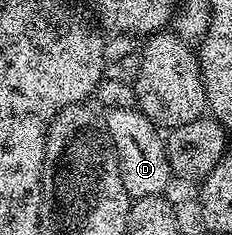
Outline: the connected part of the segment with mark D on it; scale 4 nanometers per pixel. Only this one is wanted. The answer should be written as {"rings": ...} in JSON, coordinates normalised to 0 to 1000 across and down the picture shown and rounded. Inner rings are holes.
{"rings":[[[591,460],[569,468],[483,468],[448,494],[457,549],[474,562],[474,596],[491,609],[491,651],[509,660],[509,719],[517,723],[517,774],[534,774],[534,809],[582,851],[638,843],[642,834],[694,834],[741,779],[733,711],[724,706],[724,655],[703,566],[651,519],[616,477]]]}

